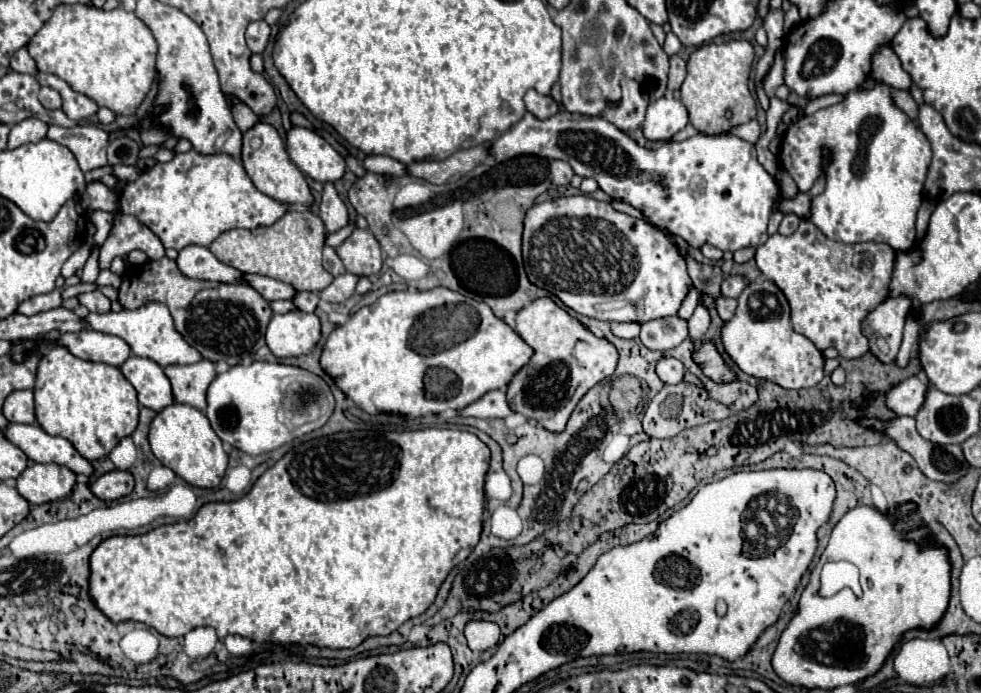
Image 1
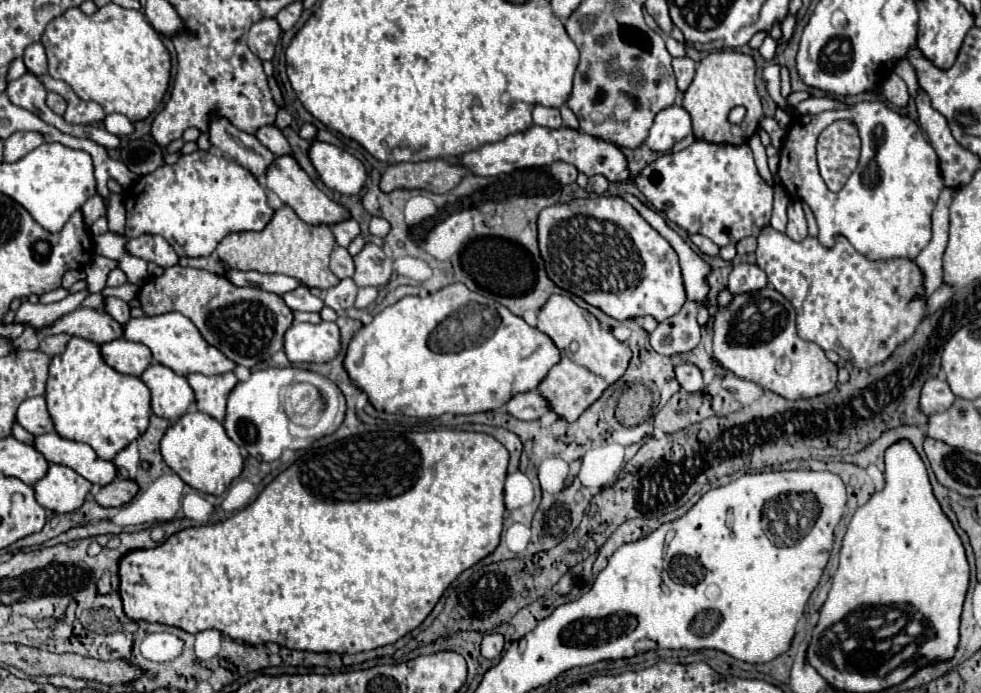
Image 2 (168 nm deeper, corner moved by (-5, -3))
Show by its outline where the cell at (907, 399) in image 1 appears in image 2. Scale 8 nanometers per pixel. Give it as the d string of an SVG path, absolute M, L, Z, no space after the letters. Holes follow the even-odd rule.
M927 379L927 383L923 385L923 399L921 399L921 407L923 411L927 411L927 415L931 413L941 413L947 411L953 403L955 403L955 395L949 389L949 383L945 379Z

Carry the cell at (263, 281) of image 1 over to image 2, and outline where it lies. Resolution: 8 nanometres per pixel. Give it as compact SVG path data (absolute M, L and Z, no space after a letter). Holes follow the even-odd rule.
M299 287L299 291L289 291L287 295L283 295L283 299L293 311L317 311L319 313L323 309L323 301L311 295L311 291L307 291L305 287Z

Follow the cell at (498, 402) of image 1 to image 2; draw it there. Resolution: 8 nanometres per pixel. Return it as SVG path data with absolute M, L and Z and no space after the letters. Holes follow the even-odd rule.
M529 391L523 395L515 395L507 403L507 411L517 419L533 421L533 419L539 419L545 413L549 413L551 407L549 407L549 401L539 391Z

